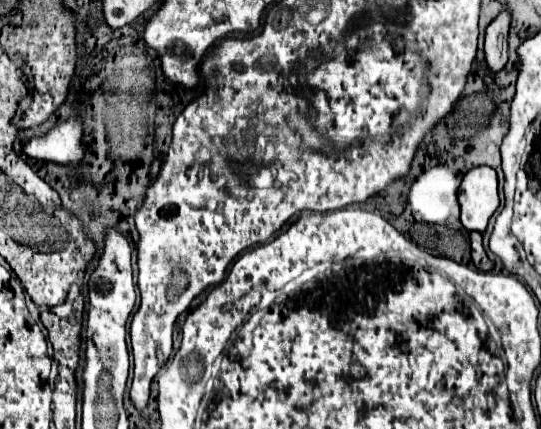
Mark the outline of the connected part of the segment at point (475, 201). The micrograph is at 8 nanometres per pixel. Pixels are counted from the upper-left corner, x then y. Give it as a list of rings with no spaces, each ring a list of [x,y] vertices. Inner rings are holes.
[[[477,166],[469,170],[459,186],[461,224],[467,230],[485,232],[491,214],[499,206],[497,174],[489,166]]]

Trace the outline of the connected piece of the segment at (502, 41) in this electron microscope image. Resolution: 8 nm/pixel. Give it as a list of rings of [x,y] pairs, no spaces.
[[[501,12],[487,26],[485,36],[485,62],[491,72],[499,72],[507,64],[507,32],[509,32],[509,12]]]

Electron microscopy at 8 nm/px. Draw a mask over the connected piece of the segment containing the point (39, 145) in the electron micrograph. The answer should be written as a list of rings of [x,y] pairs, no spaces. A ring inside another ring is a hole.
[[[79,118],[61,120],[53,128],[53,132],[25,142],[23,152],[27,152],[27,156],[31,158],[51,160],[51,162],[59,162],[69,168],[75,168],[83,160],[83,152],[85,152],[81,146],[81,134],[83,134],[83,128]]]

